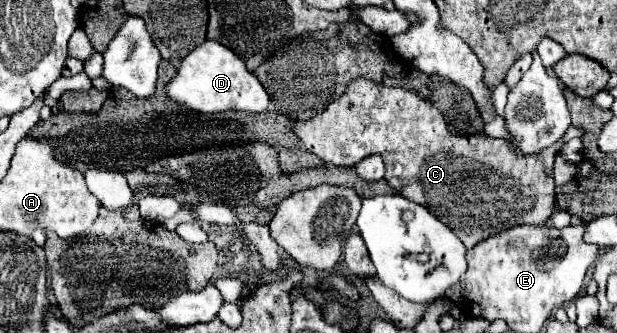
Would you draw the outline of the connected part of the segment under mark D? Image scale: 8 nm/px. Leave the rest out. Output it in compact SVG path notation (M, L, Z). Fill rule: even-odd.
M205 41L201 47L191 51L183 61L177 77L167 85L167 93L177 103L187 105L199 113L221 113L221 111L245 111L263 113L269 109L269 95L255 75L245 69L245 63L227 47L217 41Z

